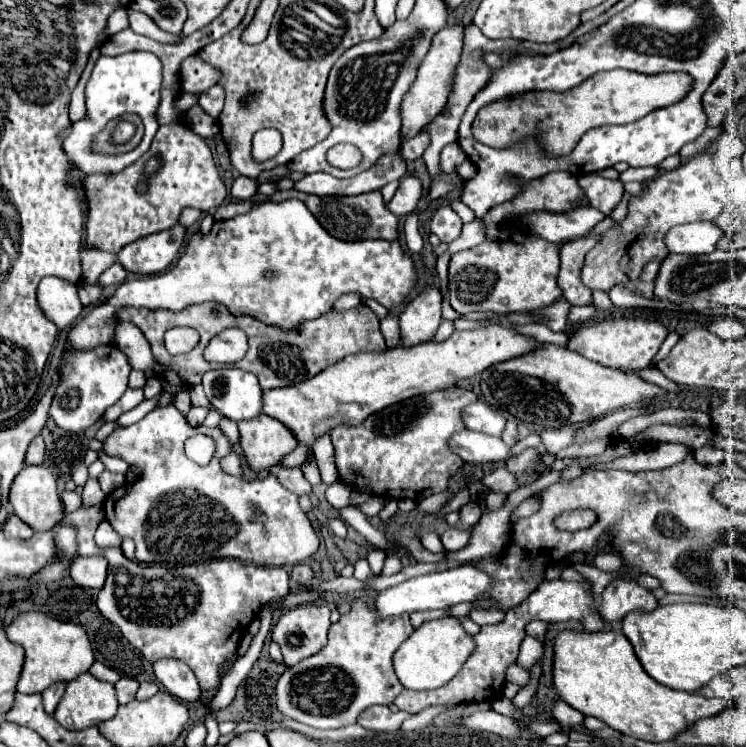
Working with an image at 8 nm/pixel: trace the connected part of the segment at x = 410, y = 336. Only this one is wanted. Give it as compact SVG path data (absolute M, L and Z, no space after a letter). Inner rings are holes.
M435 286L417 294L401 312L399 326L403 346L429 342L441 322L441 294Z

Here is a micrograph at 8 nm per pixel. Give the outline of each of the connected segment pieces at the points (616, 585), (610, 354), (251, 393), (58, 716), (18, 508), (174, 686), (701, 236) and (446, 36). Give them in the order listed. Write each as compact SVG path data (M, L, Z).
M615 580L603 592L603 600L599 606L599 614L605 624L611 628L623 620L625 614L633 610L653 612L657 608L655 596L639 586L635 580Z
M613 318L613 320L595 322L591 326L581 326L573 334L569 334L565 348L573 350L589 360L595 360L603 366L623 368L623 370L645 370L645 368L651 368L653 356L657 354L665 336L667 336L667 328L657 320Z
M219 368L203 374L205 394L211 406L225 418L241 422L261 414L263 390L251 372Z
M81 674L67 682L63 700L55 710L55 720L67 730L85 730L111 720L117 714L117 694L113 684Z
M25 466L11 486L9 502L13 504L15 514L35 532L49 532L63 520L63 502L57 492L57 482L45 466Z
M171 658L157 660L153 664L153 670L155 670L157 680L179 700L183 700L183 702L199 700L201 690L199 690L197 678L195 678L193 670L189 666L185 666L183 662L171 660Z
M689 222L667 232L665 244L673 254L711 254L717 248L723 232L715 222Z
M445 26L433 36L431 48L425 60L421 60L419 64L417 78L411 84L409 92L405 94L405 100L401 102L401 140L417 136L425 128L425 124L429 124L429 120L433 120L433 116L437 116L443 110L445 100L449 98L449 92L453 88L453 72L461 60L461 52L463 52L461 26Z

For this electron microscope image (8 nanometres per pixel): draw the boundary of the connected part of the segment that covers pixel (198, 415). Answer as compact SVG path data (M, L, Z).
M193 406L193 408L189 410L189 414L187 414L187 422L189 422L191 426L201 426L203 420L205 420L205 416L207 416L207 408Z

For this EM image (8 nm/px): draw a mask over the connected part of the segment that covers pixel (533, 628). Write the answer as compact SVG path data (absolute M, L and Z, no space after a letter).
M531 622L527 626L527 634L533 638L539 638L539 642L545 642L545 632L547 632L547 624L545 622Z

